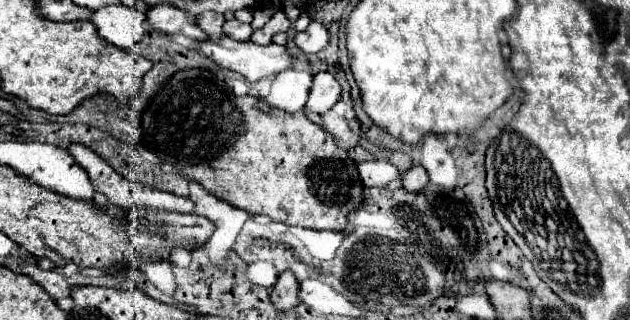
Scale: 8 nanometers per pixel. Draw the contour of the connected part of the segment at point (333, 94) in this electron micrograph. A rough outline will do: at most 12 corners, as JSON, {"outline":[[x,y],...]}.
{"outline":[[330,72],[314,74],[306,110],[324,114],[340,100]]}

